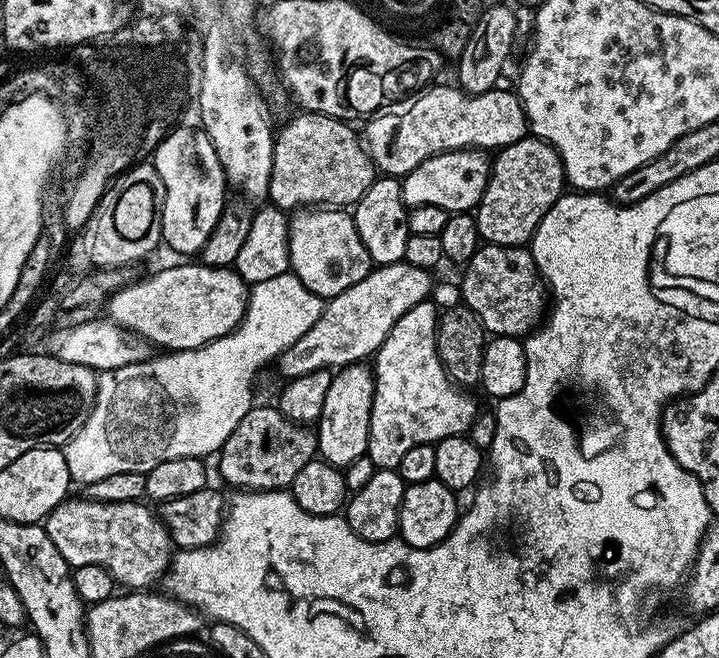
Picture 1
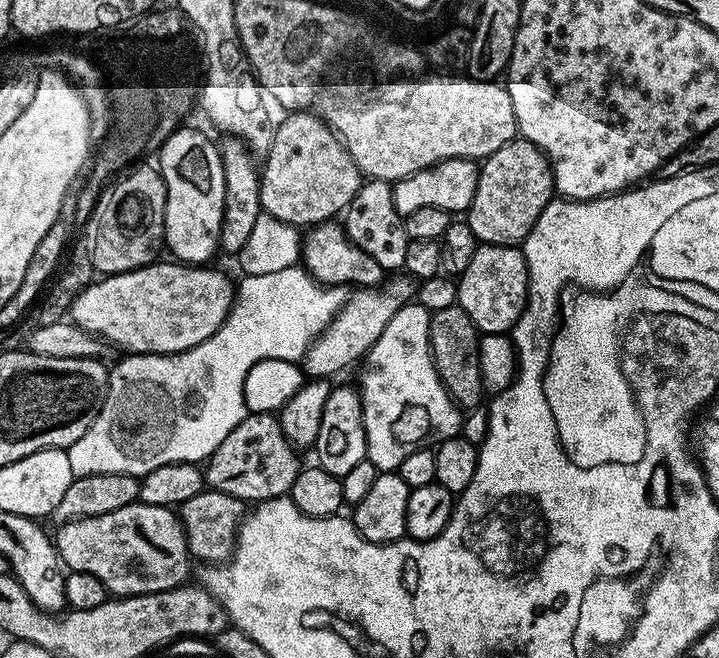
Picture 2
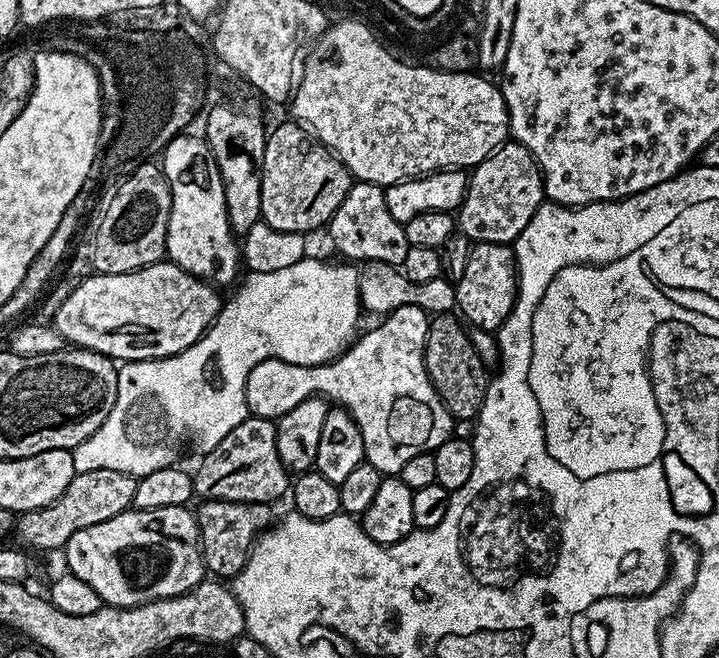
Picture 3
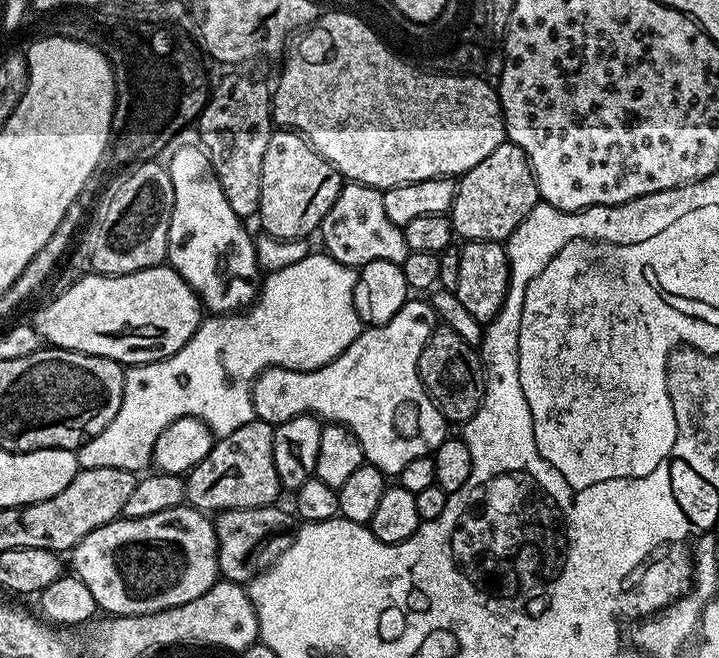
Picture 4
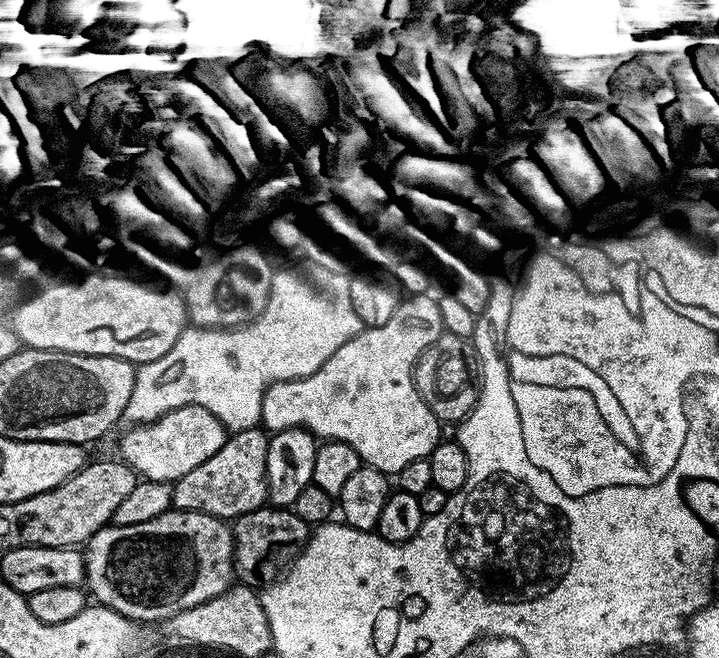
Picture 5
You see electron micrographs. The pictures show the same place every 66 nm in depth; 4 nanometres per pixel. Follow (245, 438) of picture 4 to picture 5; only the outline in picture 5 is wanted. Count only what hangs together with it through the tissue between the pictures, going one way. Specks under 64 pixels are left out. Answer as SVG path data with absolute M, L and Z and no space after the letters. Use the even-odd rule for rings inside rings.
M257 426L231 433L218 450L218 454L214 454L214 458L206 458L202 466L194 466L190 474L172 484L172 508L205 512L225 522L231 522L250 510L265 507L268 499L267 449L268 436L263 427Z

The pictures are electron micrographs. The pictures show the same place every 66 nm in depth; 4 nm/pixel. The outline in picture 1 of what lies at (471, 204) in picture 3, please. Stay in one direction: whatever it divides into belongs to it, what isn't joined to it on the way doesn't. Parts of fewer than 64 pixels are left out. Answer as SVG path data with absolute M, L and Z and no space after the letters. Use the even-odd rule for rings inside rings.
M531 134L525 136L523 140L499 149L495 156L490 164L488 185L480 203L474 209L478 234L484 244L501 244L507 248L527 245L536 232L538 222L542 222L546 210L550 210L550 206L554 206L554 202L558 202L558 198L565 195L564 167L556 148Z

